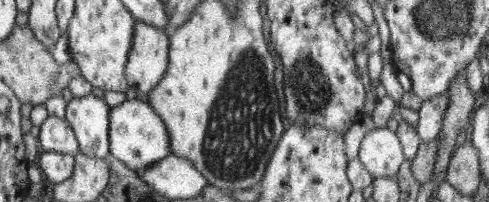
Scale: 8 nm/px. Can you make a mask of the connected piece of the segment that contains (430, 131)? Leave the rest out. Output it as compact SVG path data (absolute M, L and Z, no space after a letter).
M447 91L437 94L435 98L423 101L419 110L417 126L417 133L420 135L422 143L430 142L439 136L448 105L449 94Z

